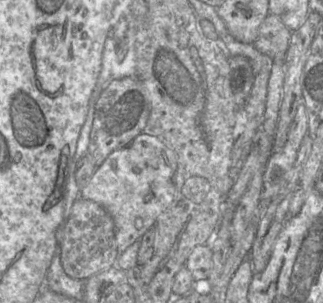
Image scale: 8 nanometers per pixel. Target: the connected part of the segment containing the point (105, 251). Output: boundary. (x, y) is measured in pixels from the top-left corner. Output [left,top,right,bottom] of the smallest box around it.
[61,198,118,280]

